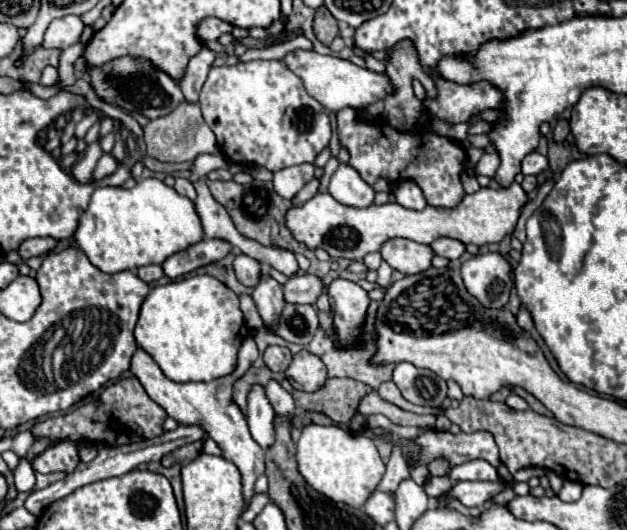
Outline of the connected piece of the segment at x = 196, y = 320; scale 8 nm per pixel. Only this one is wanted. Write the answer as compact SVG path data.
M189 276L181 282L153 286L141 304L139 320L135 326L137 346L145 350L173 382L213 380L221 374L231 374L233 366L237 366L237 350L247 336L249 328L239 308L239 296L213 276Z

